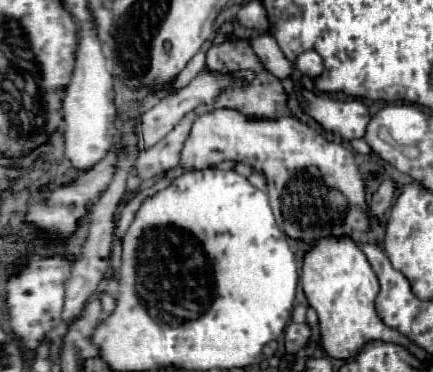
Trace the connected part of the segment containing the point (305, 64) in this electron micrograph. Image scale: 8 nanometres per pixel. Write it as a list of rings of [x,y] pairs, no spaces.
[[[308,50],[296,58],[296,68],[308,76],[308,72],[322,72],[324,66],[322,66],[322,58],[314,50]]]

